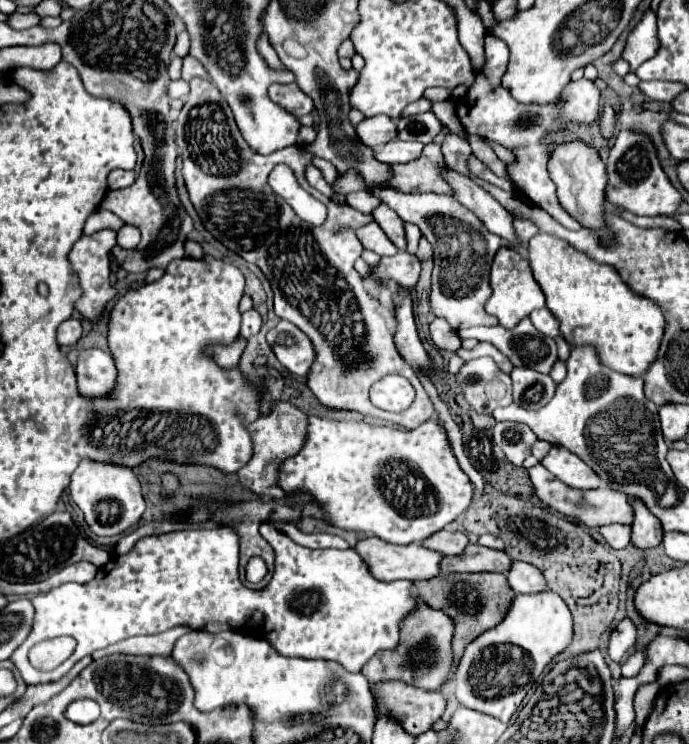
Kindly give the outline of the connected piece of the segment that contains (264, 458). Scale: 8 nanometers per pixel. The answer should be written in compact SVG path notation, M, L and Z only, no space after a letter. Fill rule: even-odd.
M278 402L270 415L258 417L250 425L250 435L254 439L254 455L252 455L250 463L238 471L240 483L244 487L252 489L262 499L282 499L284 491L278 487L280 465L288 457L294 457L304 447L304 443L308 439L306 427L308 427L308 415L302 413L300 409L296 409L294 405L290 405L287 402ZM282 411L284 411L284 423L280 419L282 417Z

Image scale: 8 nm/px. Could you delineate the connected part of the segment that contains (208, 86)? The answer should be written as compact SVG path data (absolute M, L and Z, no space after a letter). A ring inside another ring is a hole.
M194 77L190 81L190 97L180 111L176 137L176 143L184 145L182 175L190 201L194 203L204 227L228 249L244 257L248 263L256 263L264 271L274 285L276 315L292 321L298 329L310 335L316 347L316 361L308 375L308 387L318 401L328 409L356 411L360 415L396 423L408 431L430 419L434 415L434 407L428 393L424 391L418 375L414 375L412 367L406 367L406 361L398 355L392 331L378 311L378 301L364 289L364 279L354 269L354 261L364 249L354 231L360 225L370 223L372 217L352 209L350 205L334 203L312 189L304 171L312 163L314 155L304 153L300 145L286 147L266 157L250 151L234 123L234 115L226 99L210 79ZM278 163L290 165L298 183L328 207L328 219L322 227L304 223L294 209L272 191L268 175ZM390 373L406 377L416 389L416 399L406 411L382 411L368 399L372 383Z

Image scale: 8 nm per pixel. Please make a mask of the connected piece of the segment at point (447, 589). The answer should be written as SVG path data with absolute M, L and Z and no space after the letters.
M456 573L456 575L438 575L438 579L430 579L426 583L416 583L418 595L434 609L444 611L454 619L456 633L454 633L454 663L464 653L466 645L472 643L478 635L488 629L494 629L510 609L512 599L516 593L508 585L506 575L502 573Z

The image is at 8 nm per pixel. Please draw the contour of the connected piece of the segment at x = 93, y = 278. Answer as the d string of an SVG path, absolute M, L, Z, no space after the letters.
M100 229L92 235L84 235L76 241L76 245L72 247L68 259L72 263L72 267L76 269L76 275L78 275L78 283L84 291L82 299L76 303L76 309L86 317L90 319L92 323L96 323L102 315L102 311L106 309L108 301L114 299L116 291L114 287L110 285L110 251L112 247L116 245L117 232L112 229Z

